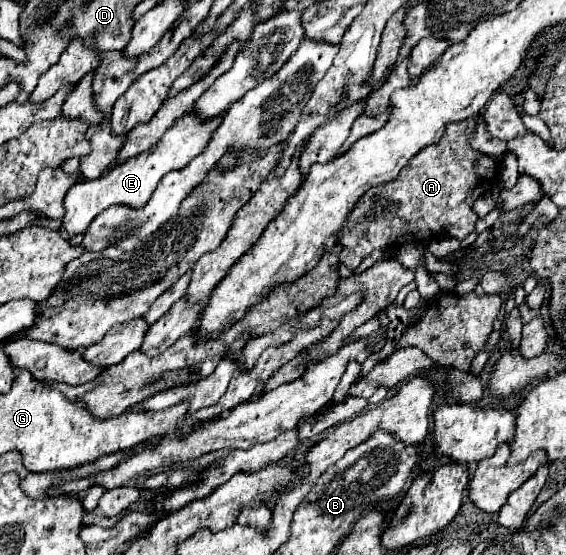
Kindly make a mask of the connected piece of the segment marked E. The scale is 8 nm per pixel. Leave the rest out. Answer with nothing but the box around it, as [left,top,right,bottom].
[61,112,221,238]

